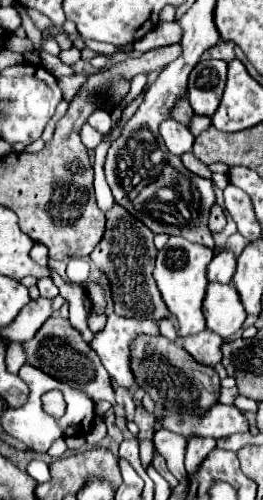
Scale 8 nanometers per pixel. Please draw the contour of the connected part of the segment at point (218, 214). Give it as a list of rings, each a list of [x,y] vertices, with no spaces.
[[[215,206],[215,208],[211,210],[211,216],[209,216],[209,228],[211,228],[213,232],[219,232],[219,230],[225,228],[225,224],[227,224],[227,220],[225,220],[223,208],[221,208],[221,206]]]

